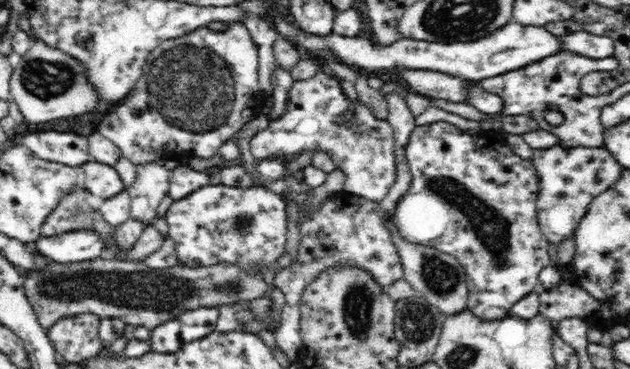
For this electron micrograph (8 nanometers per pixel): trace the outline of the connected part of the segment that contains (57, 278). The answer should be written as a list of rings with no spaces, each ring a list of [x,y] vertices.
[[[102,256],[87,261],[69,263],[51,262],[40,270],[28,272],[24,278],[24,291],[34,308],[35,316],[43,329],[49,330],[53,324],[67,316],[92,313],[99,319],[119,318],[126,324],[141,325],[144,332],[151,331],[164,321],[199,307],[219,307],[227,303],[251,302],[268,297],[272,293],[270,285],[255,275],[241,273],[233,265],[215,265],[207,267],[187,267],[183,263],[165,269],[149,268],[145,262],[117,260],[117,257]]]

